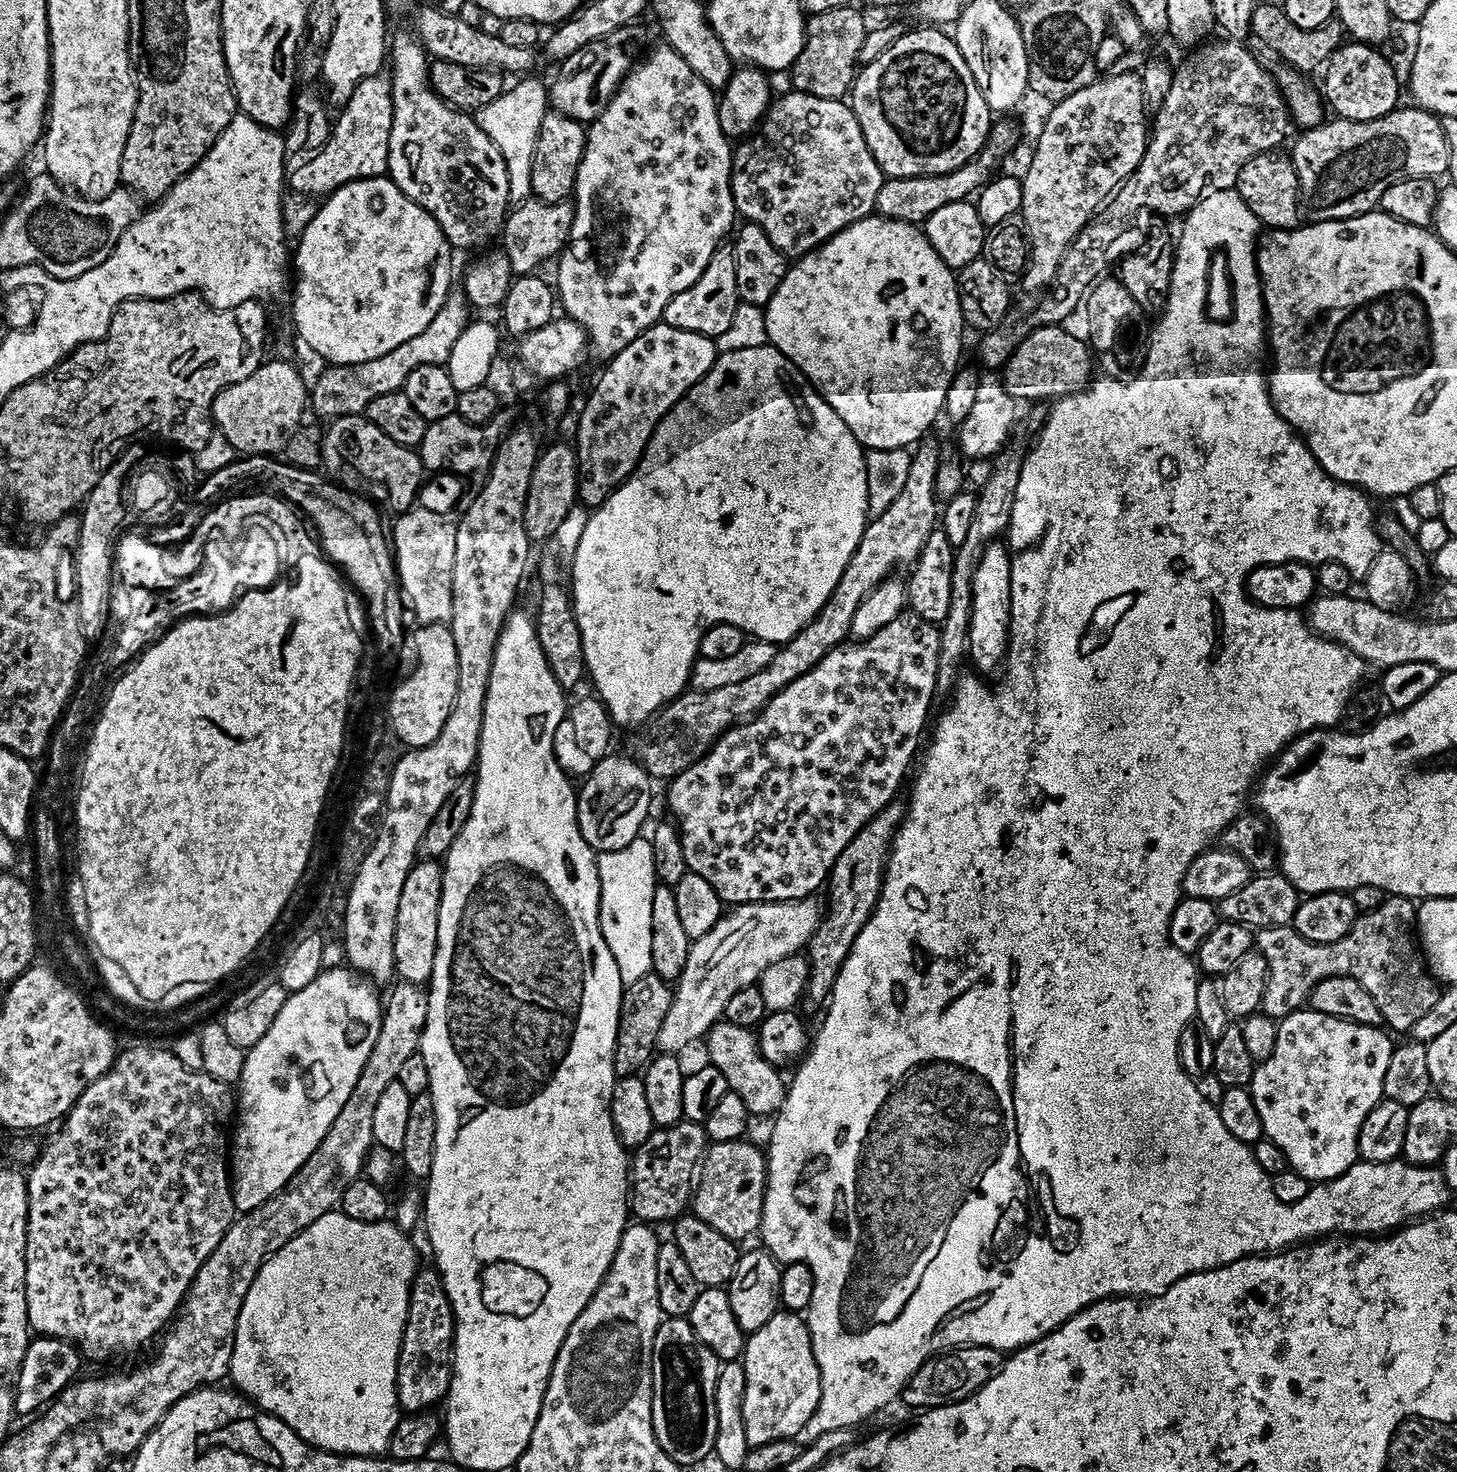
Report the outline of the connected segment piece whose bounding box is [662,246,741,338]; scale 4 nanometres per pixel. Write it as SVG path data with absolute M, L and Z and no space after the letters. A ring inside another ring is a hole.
M721 246L710 258L706 270L702 270L698 282L682 290L682 294L674 294L674 298L670 298L662 320L678 330L690 330L694 334L715 338L730 329L735 310L740 303L738 278L734 275L734 254L731 247Z

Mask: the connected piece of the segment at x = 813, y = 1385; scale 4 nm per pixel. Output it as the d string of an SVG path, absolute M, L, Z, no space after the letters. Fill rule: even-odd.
M777 1310L766 1326L747 1337L742 1357L746 1370L742 1422L746 1422L749 1448L799 1437L806 1422L810 1422L822 1398L820 1371L812 1345L813 1335L809 1321L803 1315Z

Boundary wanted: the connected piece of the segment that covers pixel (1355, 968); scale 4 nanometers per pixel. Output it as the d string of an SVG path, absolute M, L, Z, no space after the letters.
M1389 895L1376 909L1357 915L1354 926L1335 946L1312 944L1291 926L1259 929L1255 933L1254 944L1268 964L1263 1011L1279 1022L1305 1007L1312 989L1323 977L1347 974L1372 995L1380 1007L1383 1023L1389 1029L1397 1028L1407 1033L1418 1018L1435 1006L1438 999L1437 981L1422 963L1418 951L1418 936L1414 931L1417 911L1417 905L1411 899Z

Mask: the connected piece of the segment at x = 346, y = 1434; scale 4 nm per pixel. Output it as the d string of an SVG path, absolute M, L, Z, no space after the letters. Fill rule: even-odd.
M333 1210L322 1214L322 1218L318 1218L318 1222L310 1222L310 1226L306 1226L306 1230L302 1230L293 1240L286 1242L286 1246L282 1246L282 1250L275 1252L268 1261L261 1266L258 1274L254 1278L254 1282L250 1286L250 1290L246 1290L246 1302L242 1302L242 1310L238 1314L238 1326L234 1334L234 1354L230 1358L230 1380L233 1380L235 1387L239 1389L243 1395L247 1396L257 1408L264 1412L268 1412L272 1416L276 1416L282 1422L286 1422L286 1426L290 1426L290 1430L294 1430L302 1439L311 1444L314 1448L319 1448L321 1452L334 1452L342 1456L375 1456L387 1453L388 1443L394 1434L394 1426L398 1426L402 1409L398 1398L396 1397L396 1367L398 1366L398 1354L400 1353L400 1343L402 1342L402 1334L406 1326L406 1314L408 1313L408 1303L410 1302L410 1286L412 1279L416 1277L418 1271L418 1263L416 1264L416 1248L408 1241L409 1233L405 1229L390 1226L388 1220L379 1220L378 1222L354 1222L354 1218L350 1218L345 1212Z

